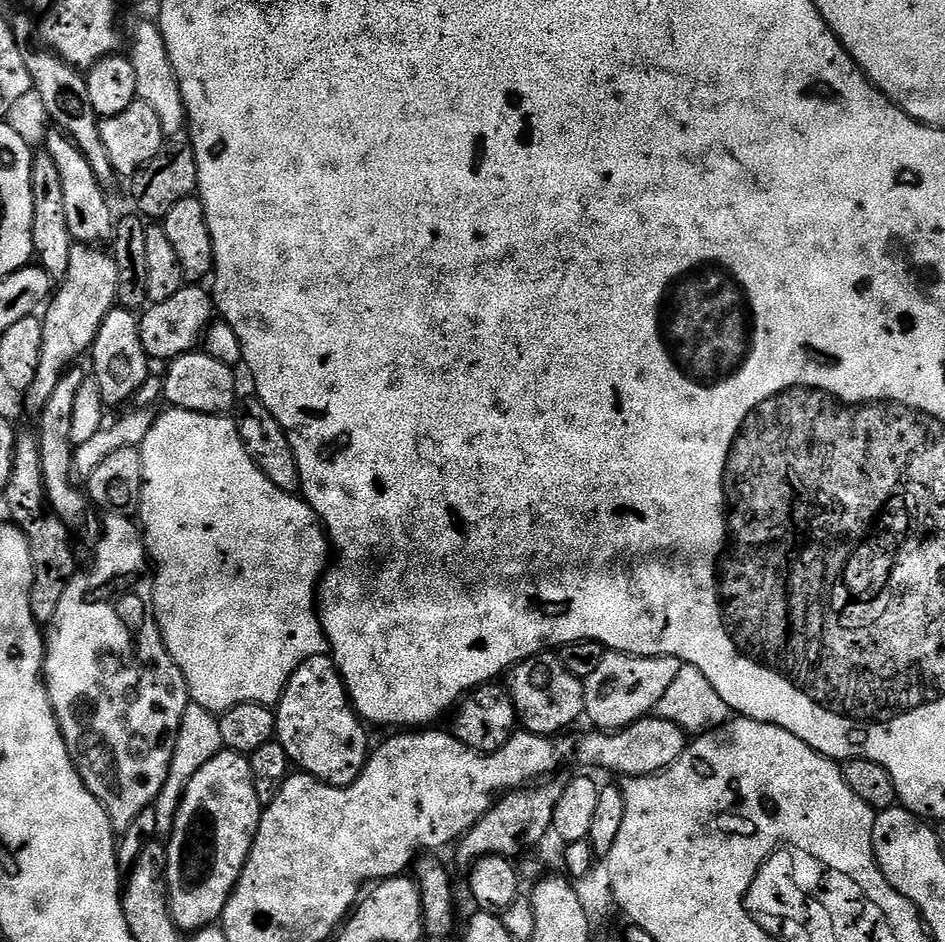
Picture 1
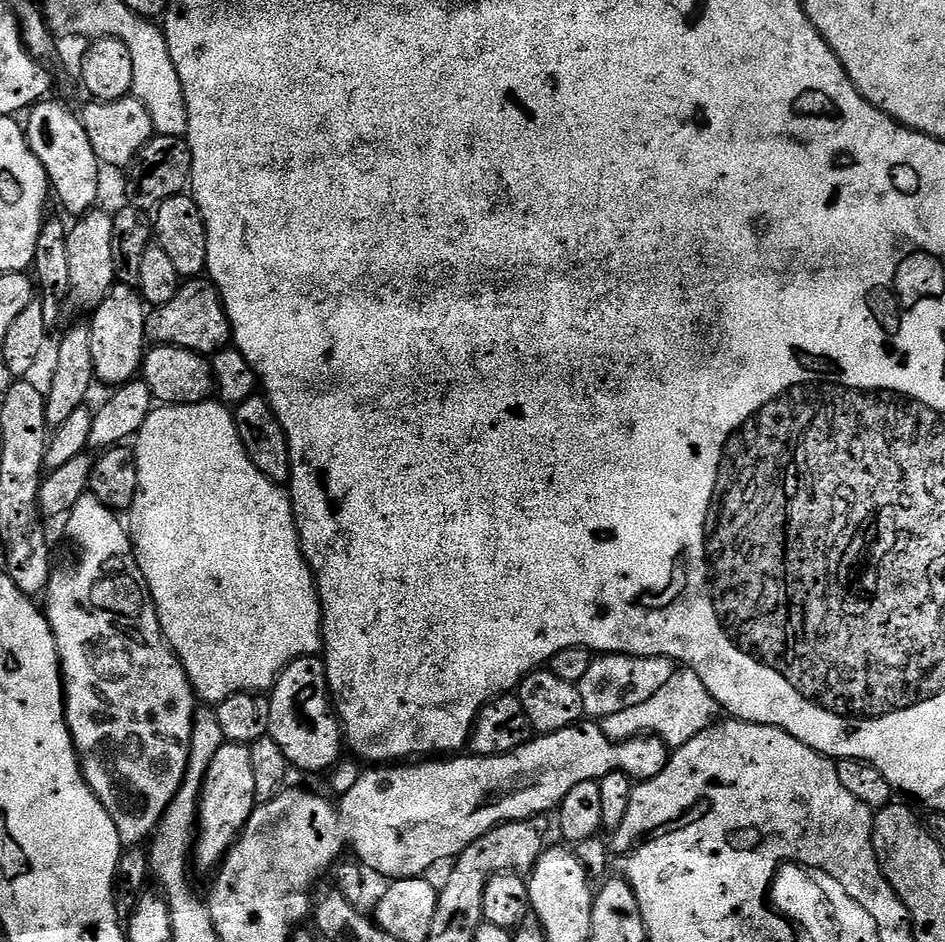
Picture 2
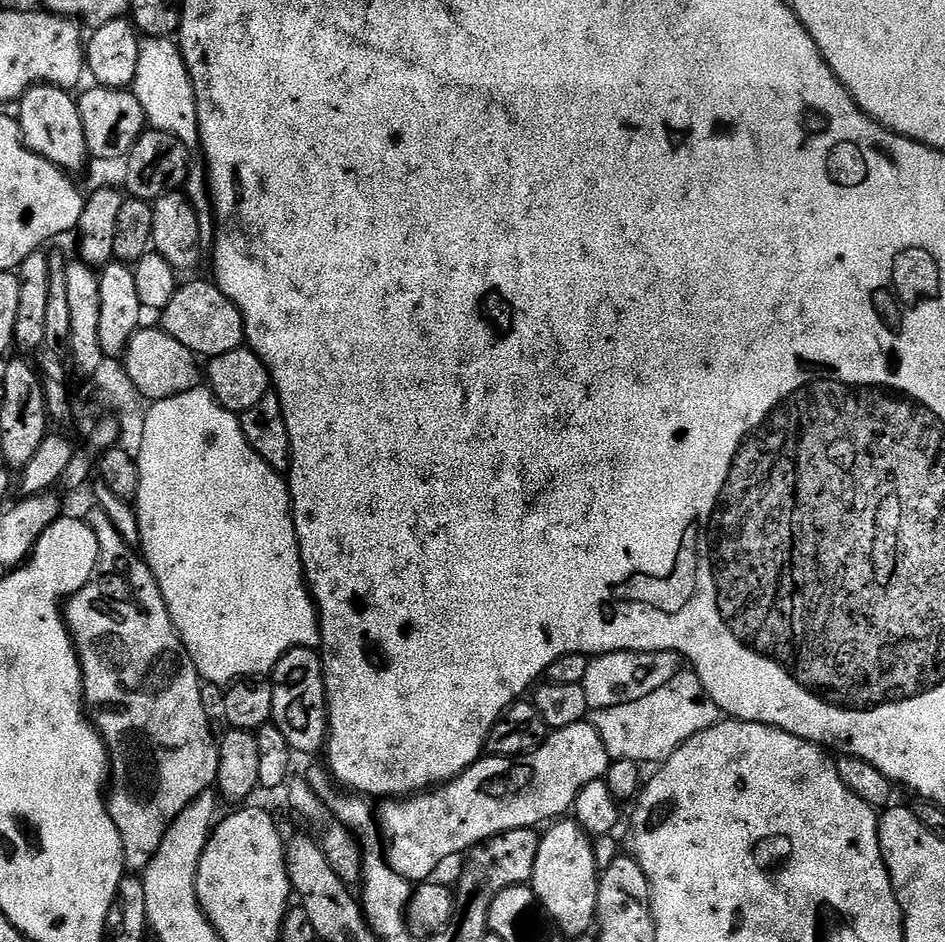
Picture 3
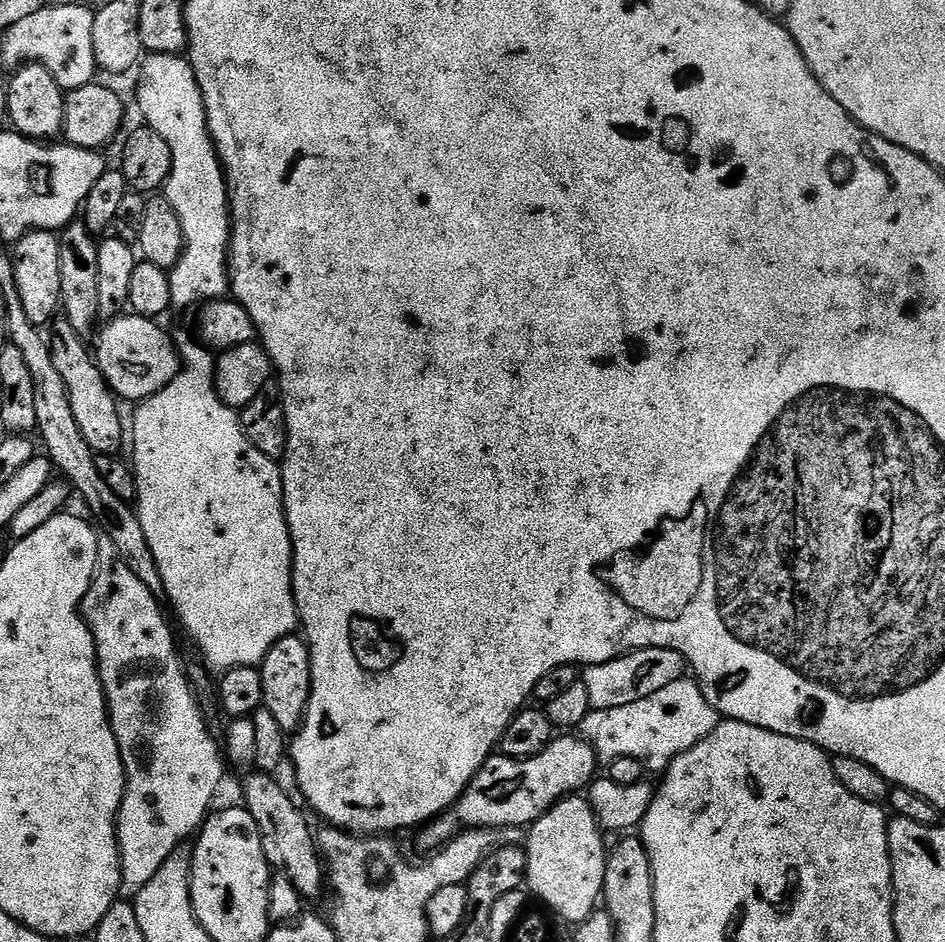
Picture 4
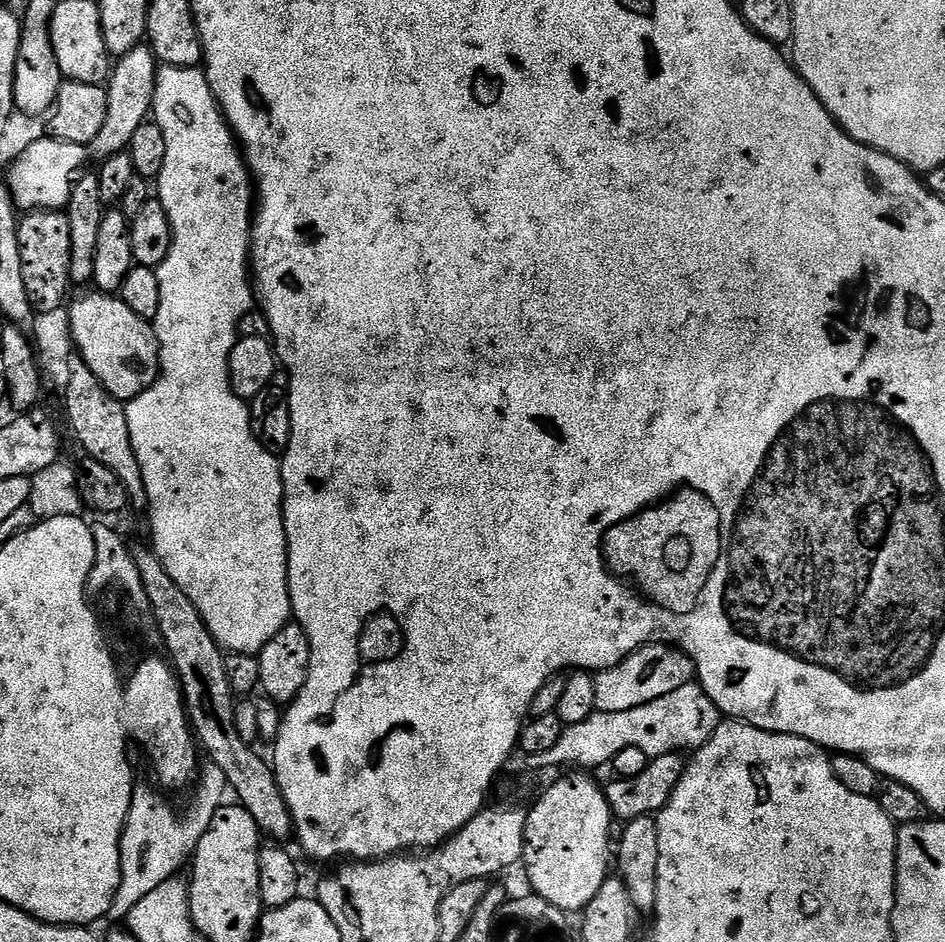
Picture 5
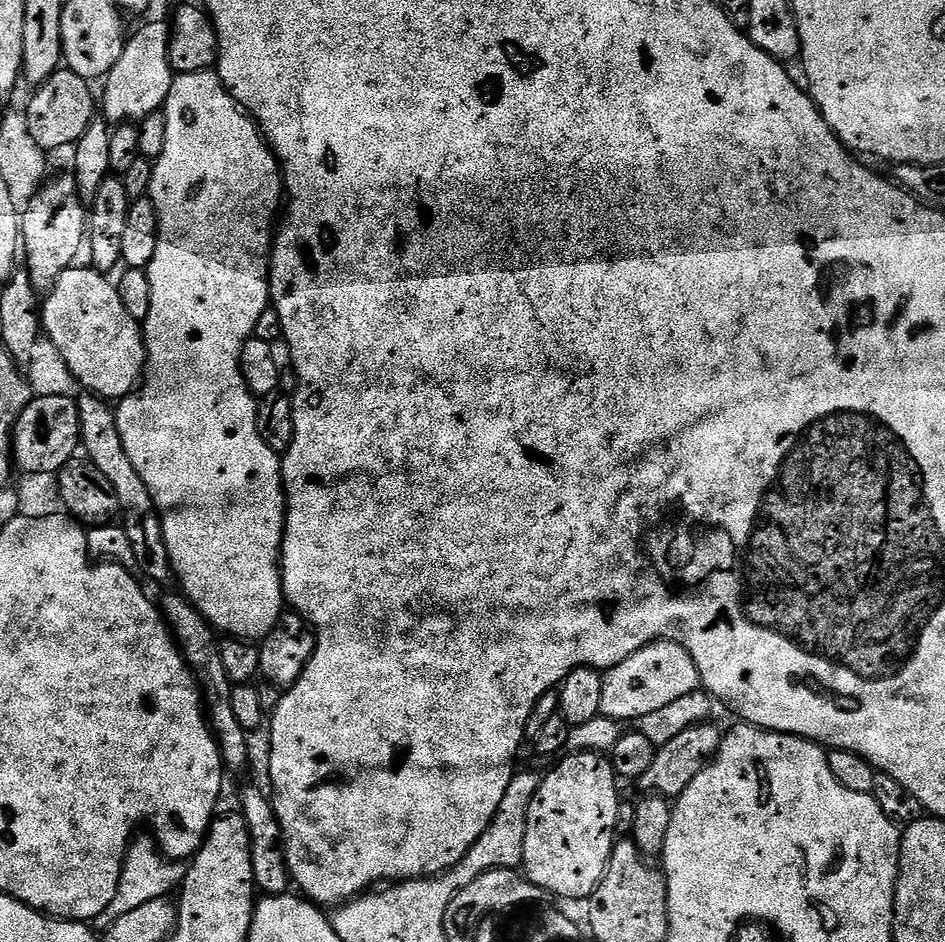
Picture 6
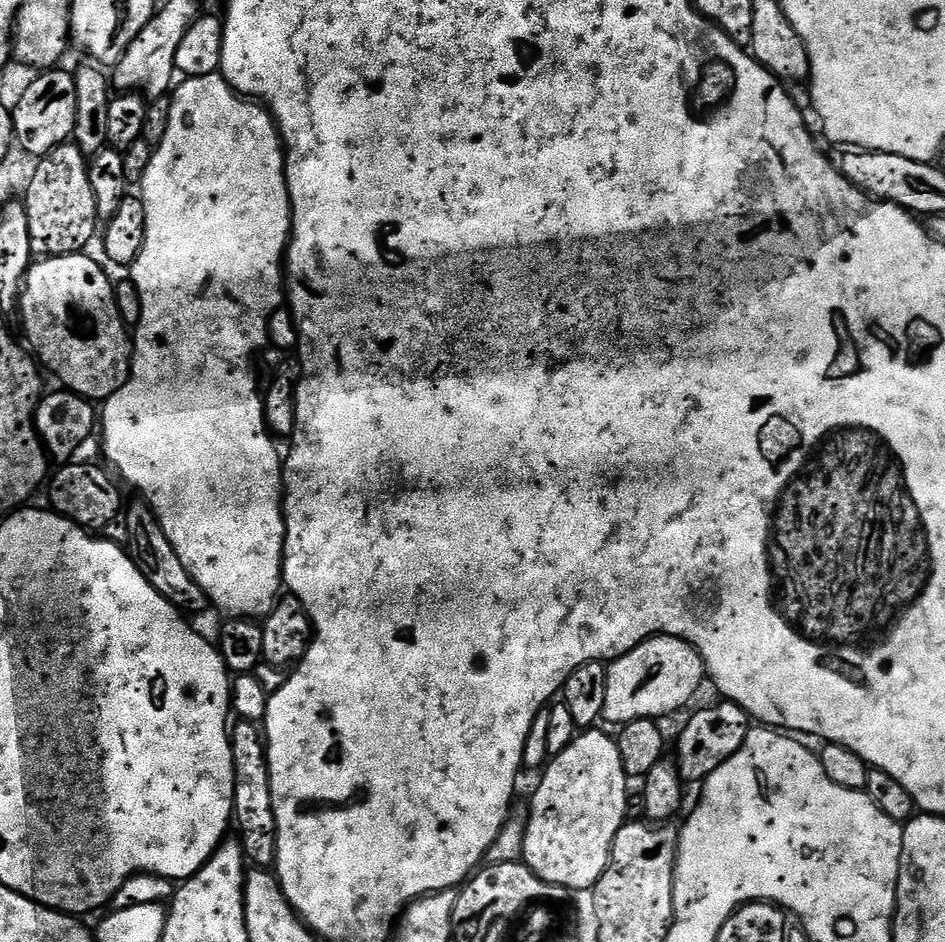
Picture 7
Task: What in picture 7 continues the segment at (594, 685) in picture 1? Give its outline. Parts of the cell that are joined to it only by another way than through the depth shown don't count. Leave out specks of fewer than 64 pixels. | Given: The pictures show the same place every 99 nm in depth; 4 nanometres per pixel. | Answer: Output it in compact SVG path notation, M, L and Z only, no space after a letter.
M667 634L651 636L636 648L629 648L625 656L615 657L607 669L603 719L615 726L676 712L686 707L692 695L706 684L706 665L702 662L700 650L689 641Z

